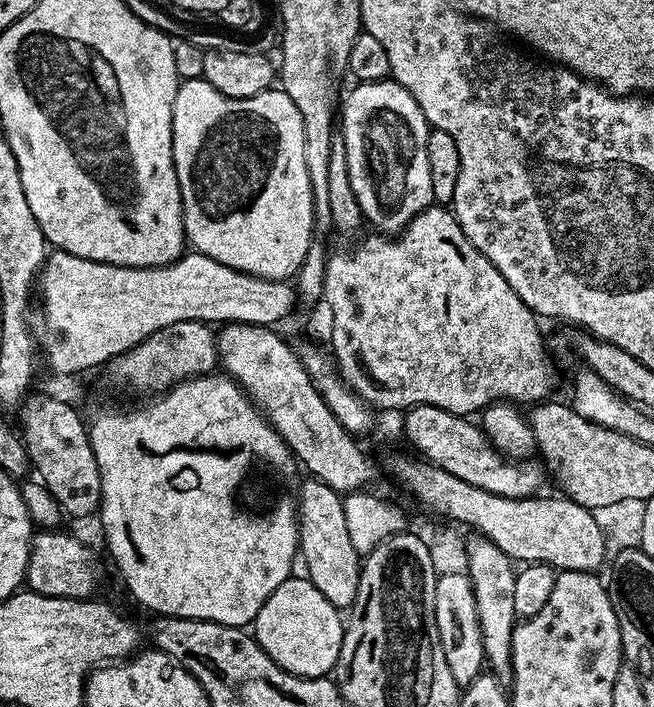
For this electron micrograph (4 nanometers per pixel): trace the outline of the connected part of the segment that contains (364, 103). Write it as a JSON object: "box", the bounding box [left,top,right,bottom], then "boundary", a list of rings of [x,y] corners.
{"box":[342,79,433,234],"boundary":[[[394,79],[379,80],[373,84],[355,85],[356,89],[349,94],[344,100],[344,108],[342,104],[342,135],[344,137],[344,145],[346,146],[346,170],[350,170],[350,187],[354,190],[354,198],[358,198],[358,206],[362,210],[365,221],[369,225],[373,224],[375,231],[380,234],[399,234],[404,231],[410,221],[416,215],[423,212],[425,208],[433,203],[432,191],[430,190],[430,158],[428,157],[428,134],[430,125],[428,119],[422,114],[422,110],[418,106],[418,102],[414,102],[414,98],[410,98],[410,90],[406,90]]]}

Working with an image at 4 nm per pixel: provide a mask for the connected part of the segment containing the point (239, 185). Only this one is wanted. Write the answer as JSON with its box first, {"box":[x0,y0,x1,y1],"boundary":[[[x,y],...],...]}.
{"box":[172,79,314,281],"boundary":[[[206,79],[183,81],[176,89],[174,110],[172,111],[172,153],[174,154],[174,170],[178,174],[178,186],[182,194],[184,235],[187,243],[195,251],[251,276],[282,281],[295,277],[302,266],[302,258],[306,258],[306,250],[310,250],[310,242],[314,238],[314,213],[310,174],[306,174],[302,114],[298,114],[298,106],[294,106],[294,102],[290,102],[288,95],[283,90],[267,90],[254,94],[253,97],[227,97],[226,94],[216,90]]]}

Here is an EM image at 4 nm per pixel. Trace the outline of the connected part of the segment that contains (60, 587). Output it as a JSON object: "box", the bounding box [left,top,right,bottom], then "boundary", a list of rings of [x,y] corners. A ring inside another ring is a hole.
{"box":[24,530,100,600],"boundary":[[[36,530],[32,534],[30,558],[26,562],[24,584],[27,591],[54,598],[87,600],[95,597],[100,584],[100,564],[96,556],[76,536],[61,530]]]}

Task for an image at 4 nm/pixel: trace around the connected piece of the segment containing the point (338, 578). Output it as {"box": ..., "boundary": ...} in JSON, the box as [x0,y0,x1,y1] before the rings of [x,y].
{"box":[298,478,362,610],"boundary":[[[308,478],[308,481],[300,488],[300,496],[298,492],[298,523],[300,526],[298,556],[302,564],[304,560],[305,570],[303,569],[303,571],[306,573],[306,579],[318,590],[322,590],[326,602],[330,602],[334,607],[341,610],[351,609],[352,603],[356,601],[358,586],[360,585],[362,556],[361,553],[354,550],[354,542],[350,542],[350,530],[346,526],[346,510],[341,493],[334,491],[330,486],[326,486],[321,480]]]}

